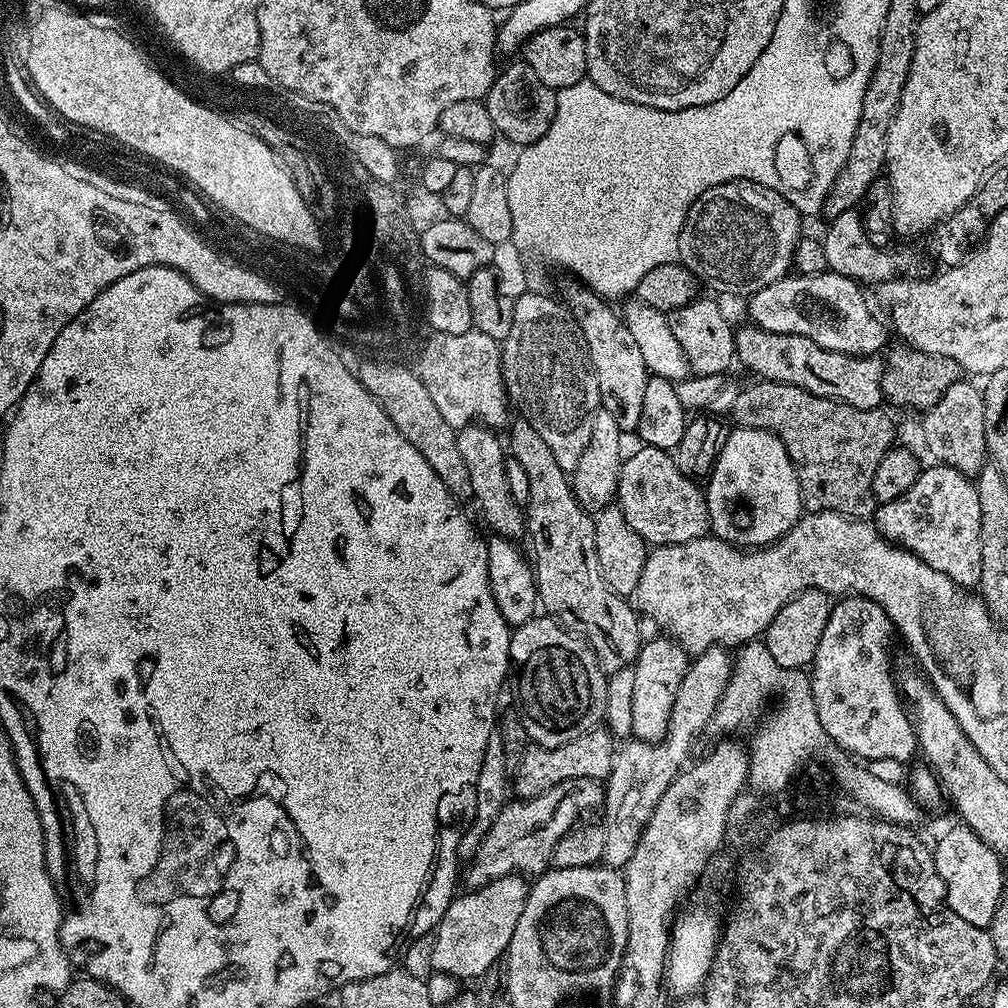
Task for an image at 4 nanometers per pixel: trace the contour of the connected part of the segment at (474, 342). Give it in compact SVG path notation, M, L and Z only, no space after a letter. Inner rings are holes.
M475 330L466 334L438 332L429 337L414 368L442 418L457 430L473 422L496 426L504 416L504 407L510 404L508 393L504 391L502 348L498 341L490 338L490 334Z

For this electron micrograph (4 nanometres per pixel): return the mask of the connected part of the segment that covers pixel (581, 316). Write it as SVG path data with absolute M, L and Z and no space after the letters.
M579 282L571 283L565 286L563 299L582 330L592 369L598 378L600 407L613 416L621 433L635 433L640 426L642 394L646 391L646 382L650 375L642 360L641 351L624 325L621 313L617 309L615 312L612 309L615 307L609 301Z

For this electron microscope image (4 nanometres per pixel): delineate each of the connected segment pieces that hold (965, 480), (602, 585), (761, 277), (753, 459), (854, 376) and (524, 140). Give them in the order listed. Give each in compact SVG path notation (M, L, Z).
M935 462L929 463L920 473L918 478L914 482L914 486L910 486L910 490L906 490L906 494L902 494L902 498L894 498L890 502L880 504L874 513L874 523L876 531L884 537L885 540L891 540L893 544L900 545L901 548L906 549L908 552L912 552L922 562L926 562L926 566L932 566L934 570L938 570L942 574L946 574L946 578L950 578L959 584L961 588L965 590L972 590L980 583L980 575L982 574L982 506L980 505L980 499L978 498L978 490L974 483L973 477L962 474L958 470L954 470L950 466L945 464L937 464Z
M516 418L513 422L508 440L506 436L506 448L511 459L522 462L522 470L526 470L526 478L530 481L530 498L526 505L526 536L527 539L532 539L536 594L543 611L559 620L569 632L579 634L594 650L596 660L605 673L631 668L636 663L636 655L640 653L642 620L637 609L625 597L614 594L606 578L602 578L602 570L598 566L598 542L594 542L596 521L576 500L569 473L558 466L554 454L550 454L550 446L542 442L538 430L534 430L534 426L530 426L526 419Z
M728 180L704 191L687 211L686 222L679 232L679 263L714 290L725 284L736 292L751 294L789 275L796 243L802 239L800 223L800 211L790 206L782 194L749 180Z
M733 427L729 431L716 464L712 467L712 475L707 477L706 499L711 535L745 550L763 548L764 545L777 540L779 536L785 536L800 521L805 511L796 465L788 456L786 446L780 441L779 436L757 428Z
M751 322L745 325L745 328L735 329L736 360L744 363L753 372L753 377L793 384L815 396L841 400L843 404L855 408L879 408L885 403L882 390L884 360L879 355L851 356L845 352L826 350L818 346L818 342L810 342L810 338L774 334Z
M517 62L509 68L501 67L486 97L490 118L494 121L497 133L515 146L538 142L538 138L550 130L550 122L554 122L556 94L557 89L541 82L538 74L534 74L534 70L530 70L526 63Z

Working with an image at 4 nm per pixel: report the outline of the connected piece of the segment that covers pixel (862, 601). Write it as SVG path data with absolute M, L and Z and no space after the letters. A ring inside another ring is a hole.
M845 595L833 603L826 630L822 630L818 650L810 665L814 707L818 710L818 722L822 722L825 737L831 743L833 740L841 753L861 761L908 760L918 752L915 723L910 719L909 709L902 699L897 677L892 677L892 656L888 653L892 648L892 636L892 619L882 606L878 606L878 602L865 596Z

